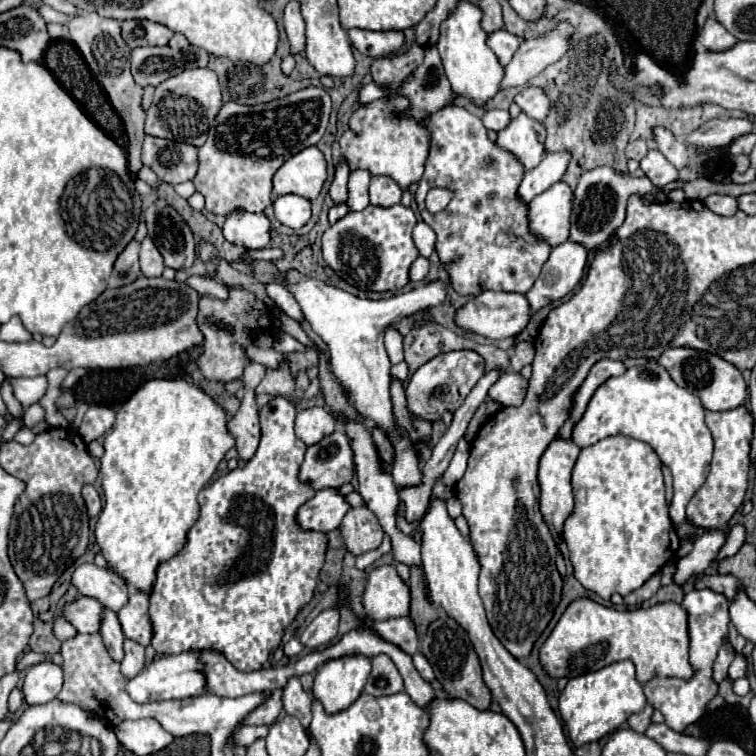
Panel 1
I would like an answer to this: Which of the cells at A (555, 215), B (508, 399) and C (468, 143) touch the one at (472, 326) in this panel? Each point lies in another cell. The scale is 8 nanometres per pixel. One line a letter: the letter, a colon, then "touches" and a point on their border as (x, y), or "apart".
A: apart
B: apart
C: touches (498, 291)

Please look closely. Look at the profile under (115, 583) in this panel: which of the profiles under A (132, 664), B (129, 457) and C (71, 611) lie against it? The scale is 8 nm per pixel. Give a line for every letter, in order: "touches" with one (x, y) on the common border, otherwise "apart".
A: apart
B: touches (120, 576)
C: touches (93, 597)

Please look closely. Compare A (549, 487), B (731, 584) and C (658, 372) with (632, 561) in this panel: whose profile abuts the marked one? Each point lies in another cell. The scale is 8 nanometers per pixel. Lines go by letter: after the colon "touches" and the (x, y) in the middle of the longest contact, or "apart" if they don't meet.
A: touches (571, 491)
B: apart
C: touches (632, 438)

